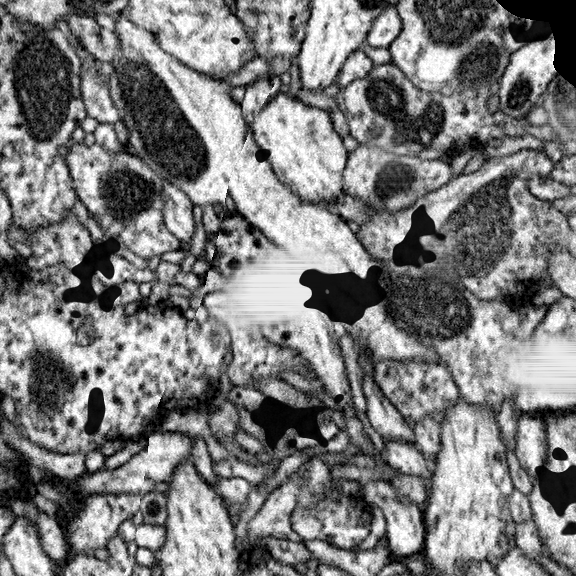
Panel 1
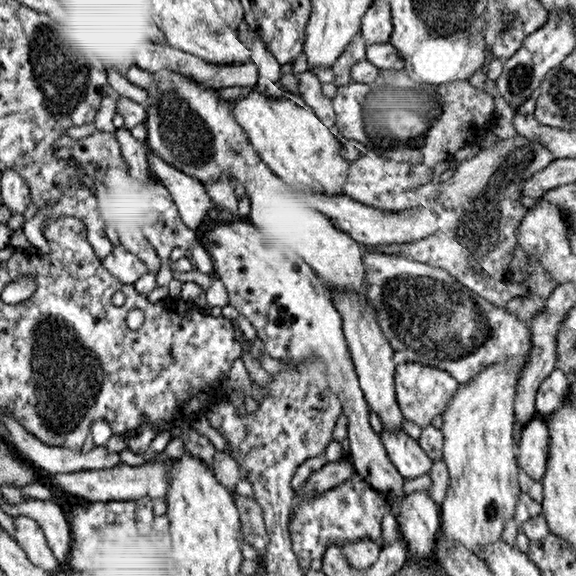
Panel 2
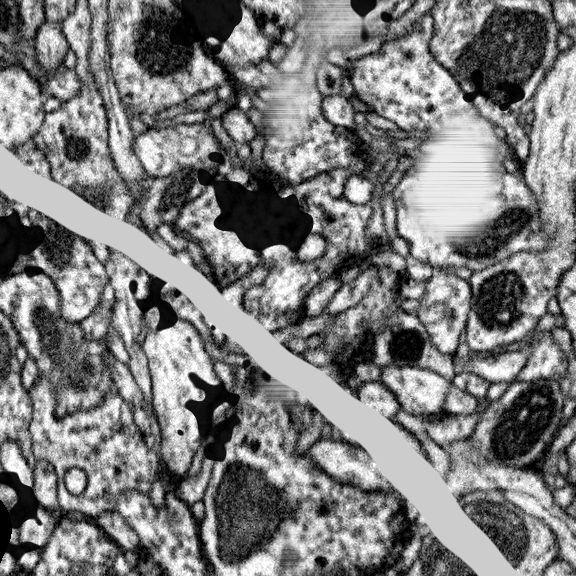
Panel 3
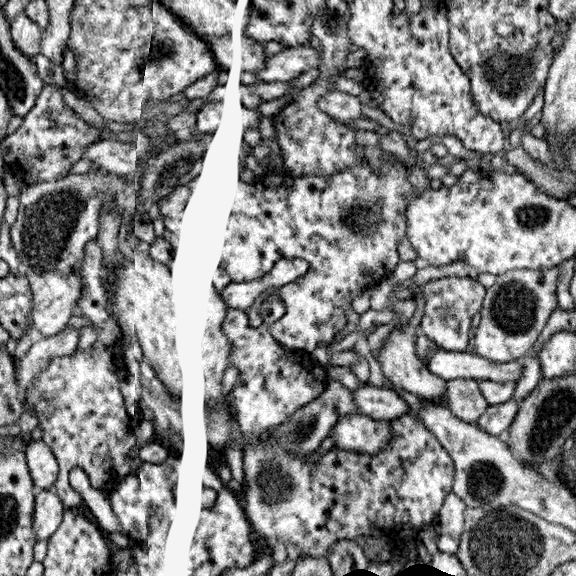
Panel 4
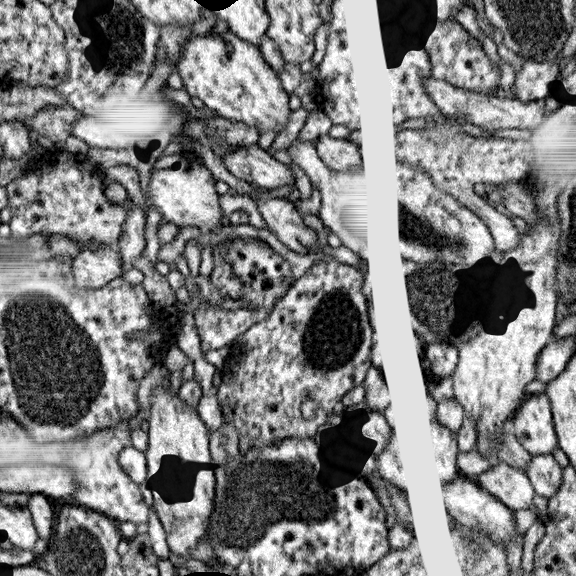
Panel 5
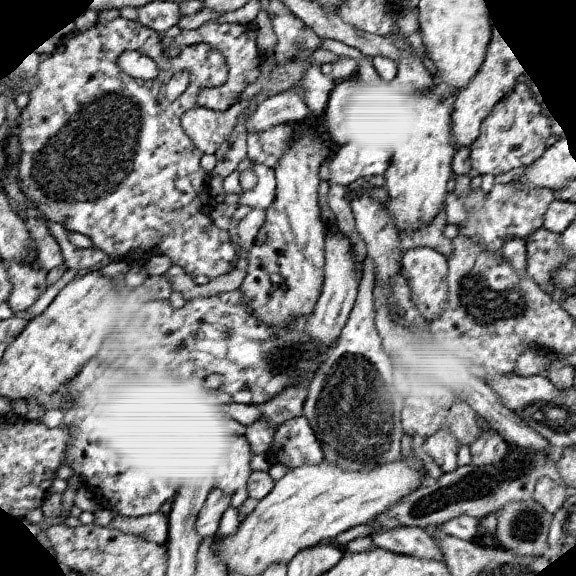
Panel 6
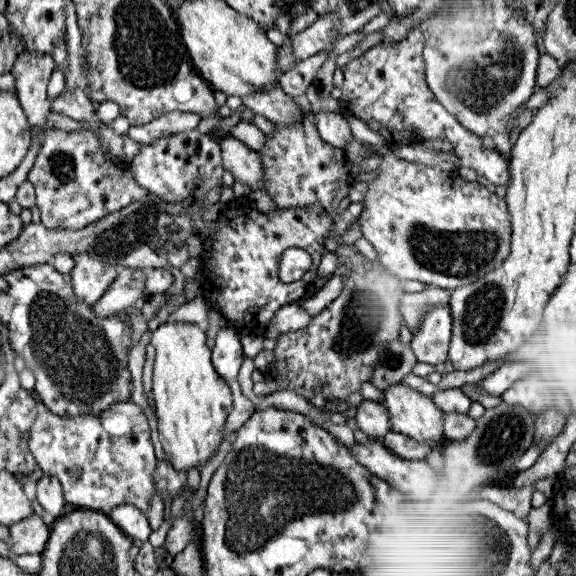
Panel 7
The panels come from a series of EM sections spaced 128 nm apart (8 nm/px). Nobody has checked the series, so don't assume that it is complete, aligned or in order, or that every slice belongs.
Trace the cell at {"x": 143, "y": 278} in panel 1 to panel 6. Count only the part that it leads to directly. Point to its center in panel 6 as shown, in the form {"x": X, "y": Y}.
{"x": 208, "y": 130}

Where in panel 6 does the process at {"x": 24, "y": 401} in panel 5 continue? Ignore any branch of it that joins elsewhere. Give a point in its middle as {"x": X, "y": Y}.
{"x": 103, "y": 154}

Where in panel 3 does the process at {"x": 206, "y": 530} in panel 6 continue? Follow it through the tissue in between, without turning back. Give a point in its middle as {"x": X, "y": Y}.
{"x": 420, "y": 392}

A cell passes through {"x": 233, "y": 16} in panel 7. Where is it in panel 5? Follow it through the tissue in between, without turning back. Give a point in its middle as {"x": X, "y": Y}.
{"x": 228, "y": 75}

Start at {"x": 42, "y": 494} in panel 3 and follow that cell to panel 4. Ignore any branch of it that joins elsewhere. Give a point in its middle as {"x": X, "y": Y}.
{"x": 42, "y": 466}

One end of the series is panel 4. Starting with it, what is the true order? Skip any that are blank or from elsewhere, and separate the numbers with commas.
4, 3, 7, 5, 6, 2, 1

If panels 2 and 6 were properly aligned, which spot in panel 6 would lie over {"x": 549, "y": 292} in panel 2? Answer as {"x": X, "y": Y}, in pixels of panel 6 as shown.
{"x": 441, "y": 510}

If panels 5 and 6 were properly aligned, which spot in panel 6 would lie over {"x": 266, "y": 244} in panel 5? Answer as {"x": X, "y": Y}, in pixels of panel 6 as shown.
{"x": 316, "y": 249}

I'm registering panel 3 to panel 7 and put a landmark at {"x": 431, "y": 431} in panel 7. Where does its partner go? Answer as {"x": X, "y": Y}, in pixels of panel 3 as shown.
{"x": 442, "y": 418}

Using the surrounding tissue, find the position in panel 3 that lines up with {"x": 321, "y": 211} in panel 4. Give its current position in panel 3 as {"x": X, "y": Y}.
{"x": 316, "y": 199}

